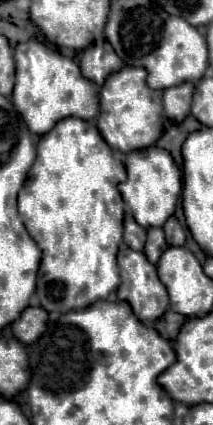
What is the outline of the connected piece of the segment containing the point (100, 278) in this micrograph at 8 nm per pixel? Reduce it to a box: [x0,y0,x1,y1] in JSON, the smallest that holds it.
[16,116,126,312]

